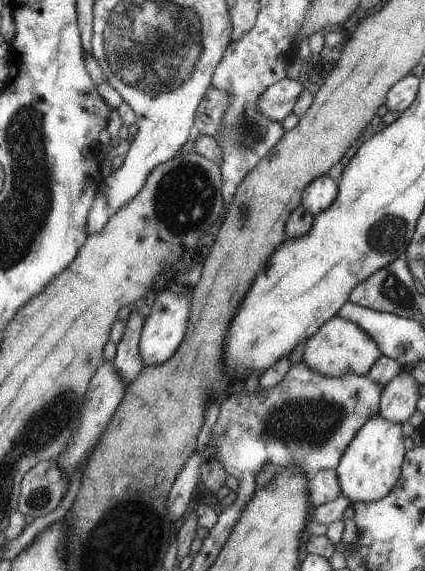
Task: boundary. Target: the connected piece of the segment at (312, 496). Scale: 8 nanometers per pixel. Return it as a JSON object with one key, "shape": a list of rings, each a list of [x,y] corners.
{"shape":[[[334,469],[318,471],[307,476],[306,500],[312,508],[332,502],[341,494]]]}

